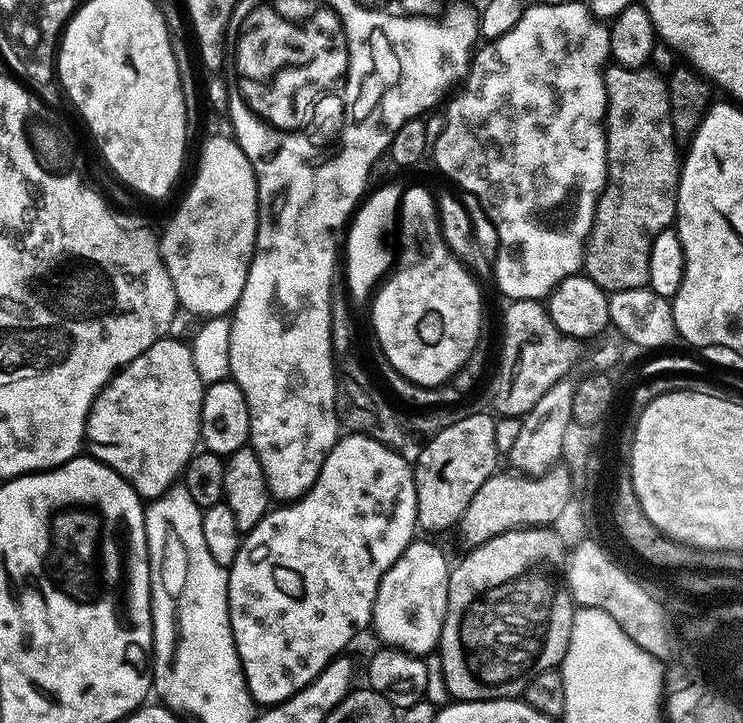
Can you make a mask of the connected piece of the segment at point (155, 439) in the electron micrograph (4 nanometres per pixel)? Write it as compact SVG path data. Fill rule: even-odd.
M165 338L156 340L154 346L150 346L150 350L138 354L138 358L134 358L126 367L120 369L120 371L108 381L108 385L94 398L94 402L88 411L88 421L84 427L87 455L93 456L96 460L101 460L103 464L114 469L141 498L148 502L157 500L168 487L171 487L181 477L184 467L188 465L188 459L194 455L200 444L200 415L202 414L202 398L204 397L206 385L202 382L202 378L198 378L198 370L194 366L191 347L189 347L185 341L183 344L180 340L172 339L173 338Z

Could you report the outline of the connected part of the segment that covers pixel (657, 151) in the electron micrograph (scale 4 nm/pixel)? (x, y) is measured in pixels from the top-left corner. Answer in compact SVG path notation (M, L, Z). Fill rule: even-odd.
M608 66L604 69L604 85L608 91L608 182L596 203L595 220L588 242L584 245L583 275L589 276L599 288L611 294L634 290L647 285L650 274L650 246L652 237L669 231L676 219L676 195L680 185L682 152L672 123L668 82L651 66L622 68Z

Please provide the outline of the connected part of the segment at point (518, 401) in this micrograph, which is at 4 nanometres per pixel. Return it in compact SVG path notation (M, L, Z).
M513 300L504 312L504 349L500 352L500 369L492 384L492 404L497 417L523 418L554 386L565 379L580 360L581 341L562 334L550 318L547 307L538 300Z

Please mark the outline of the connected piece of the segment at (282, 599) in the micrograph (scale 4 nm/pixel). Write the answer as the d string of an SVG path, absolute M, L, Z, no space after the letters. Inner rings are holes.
M351 433L341 435L340 439L337 440L336 445L330 450L330 454L326 454L326 458L322 462L322 470L318 474L318 478L314 482L314 486L306 495L300 497L299 500L293 500L287 506L276 506L273 507L266 515L262 518L262 522L258 522L258 526L254 526L246 535L241 539L240 549L238 554L234 558L232 567L228 569L228 605L230 606L230 630L234 634L234 646L236 647L236 653L238 658L242 662L242 670L244 671L244 677L246 678L246 686L250 690L252 699L256 701L257 705L260 706L271 706L282 703L286 699L290 699L298 691L302 691L309 683L311 683L321 671L332 660L339 657L344 647L359 634L363 628L367 629L372 622L372 611L374 610L374 598L378 594L378 586L382 582L382 578L386 574L386 570L390 570L390 566L394 566L394 562L402 554L402 550L406 550L406 546L411 544L414 537L418 532L418 525L416 522L416 474L413 465L403 456L402 451L397 450L395 447L388 447L382 442L375 441L370 436L364 436L362 433Z

